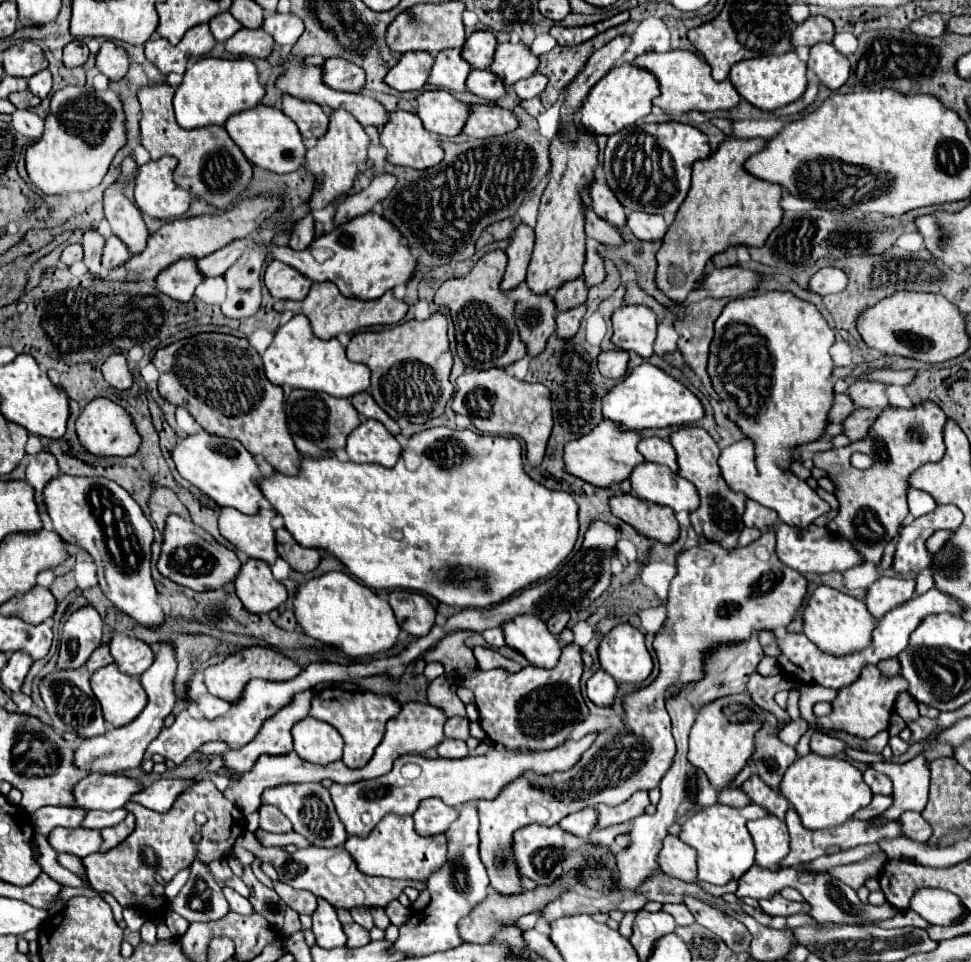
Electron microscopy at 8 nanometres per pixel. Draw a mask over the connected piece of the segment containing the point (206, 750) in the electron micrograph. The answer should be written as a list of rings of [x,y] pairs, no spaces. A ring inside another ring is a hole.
[[[223,741],[206,743],[197,749],[197,751],[202,752],[203,754],[206,754],[206,755],[209,755],[209,754],[217,755],[227,750],[229,750],[229,747]]]

